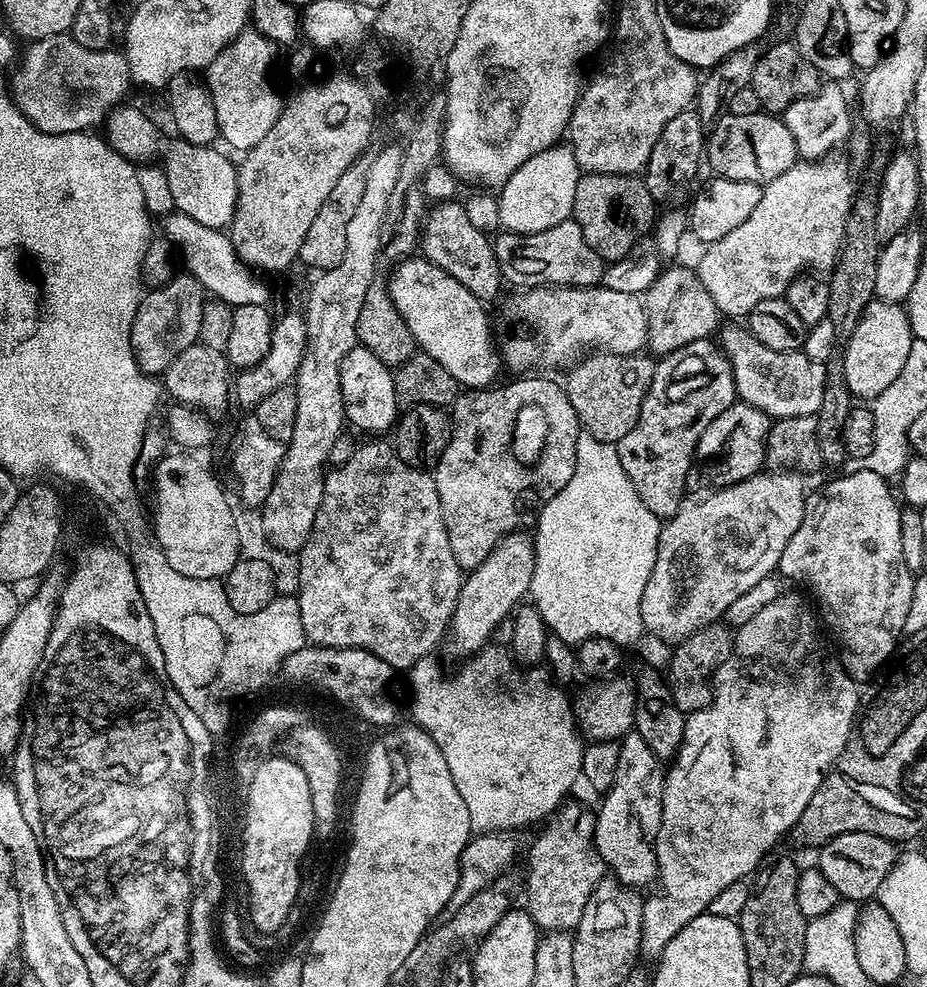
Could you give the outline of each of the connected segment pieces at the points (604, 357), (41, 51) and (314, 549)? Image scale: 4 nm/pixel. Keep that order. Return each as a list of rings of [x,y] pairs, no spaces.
[[[595,351],[585,355],[571,369],[566,391],[574,410],[580,416],[583,431],[607,444],[619,444],[642,414],[642,402],[648,397],[653,380],[657,379],[656,364],[648,354],[623,356],[613,352]]]
[[[71,34],[42,37],[40,40],[31,41],[27,47],[25,52],[23,49],[22,59],[15,65],[17,68],[12,76],[12,84],[10,83],[10,95],[20,107],[20,113],[38,131],[62,134],[95,129],[92,127],[95,124],[103,125],[110,109],[121,103],[124,80],[118,73],[111,72],[112,60],[108,54],[86,50],[86,46],[78,46]]]
[[[363,444],[357,447],[350,462],[333,467],[327,473],[324,485],[324,497],[318,506],[318,514],[314,518],[312,533],[304,547],[298,553],[300,559],[300,613],[304,635],[313,645],[322,648],[357,648],[374,654],[382,662],[389,664],[394,670],[410,670],[423,656],[431,656],[437,650],[440,639],[446,636],[452,623],[452,615],[456,613],[456,603],[460,597],[462,570],[458,562],[454,562],[454,554],[450,550],[450,538],[446,534],[446,522],[442,518],[442,502],[438,498],[438,486],[435,475],[431,471],[415,468],[397,454],[395,447],[388,444]]]

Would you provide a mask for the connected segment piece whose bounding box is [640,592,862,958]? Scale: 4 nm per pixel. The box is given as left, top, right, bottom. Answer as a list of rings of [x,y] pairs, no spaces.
[[[788,592],[785,596],[776,596],[769,604],[762,605],[740,629],[737,627],[730,658],[717,670],[712,681],[712,702],[685,719],[680,748],[667,765],[664,774],[662,822],[654,845],[660,893],[644,900],[640,939],[640,951],[644,956],[660,957],[670,938],[674,938],[678,930],[682,930],[682,926],[686,926],[694,918],[705,915],[708,912],[708,903],[718,898],[718,894],[722,894],[726,886],[739,880],[748,880],[765,863],[764,855],[775,846],[780,836],[786,835],[787,832],[789,835],[795,829],[798,818],[802,818],[802,810],[806,810],[810,798],[814,798],[814,790],[822,786],[825,776],[833,771],[842,750],[852,739],[852,728],[862,708],[862,692],[856,689],[857,681],[850,675],[847,667],[837,657],[837,661],[832,657],[827,642],[820,637],[821,625],[818,623],[817,613],[816,616],[812,613],[813,605],[809,604],[798,593]]]

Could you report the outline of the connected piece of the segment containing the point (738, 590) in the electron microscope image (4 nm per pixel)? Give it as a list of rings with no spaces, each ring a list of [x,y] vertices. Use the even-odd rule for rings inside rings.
[[[757,474],[729,488],[713,491],[705,500],[685,502],[661,527],[658,554],[650,582],[642,596],[640,613],[645,629],[653,637],[666,634],[666,642],[674,638],[674,646],[707,624],[717,623],[731,604],[736,604],[751,588],[756,588],[780,567],[782,550],[794,538],[794,530],[802,526],[806,491],[792,474]]]

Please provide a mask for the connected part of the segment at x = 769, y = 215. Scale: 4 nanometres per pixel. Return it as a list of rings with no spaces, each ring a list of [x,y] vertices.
[[[842,159],[809,160],[798,162],[786,174],[774,178],[763,185],[764,193],[758,202],[754,214],[738,226],[738,230],[730,230],[726,238],[707,245],[700,256],[700,265],[694,271],[700,277],[702,286],[714,298],[714,306],[725,317],[747,317],[748,313],[767,300],[779,300],[791,282],[801,275],[803,268],[813,268],[816,272],[831,273],[837,267],[840,251],[844,247],[844,231],[846,230],[848,213],[852,209],[852,177],[849,165]]]

